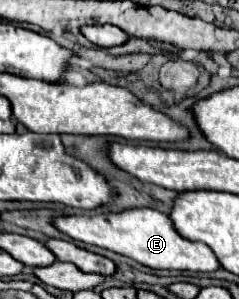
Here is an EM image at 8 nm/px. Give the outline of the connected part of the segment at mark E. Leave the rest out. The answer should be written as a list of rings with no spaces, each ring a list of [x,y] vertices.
[[[139,208],[135,212],[125,210],[119,214],[97,214],[97,216],[59,216],[55,226],[75,240],[107,248],[123,254],[153,270],[191,270],[191,272],[215,272],[221,268],[217,256],[203,242],[191,242],[183,238],[171,224],[171,218],[151,208]]]

